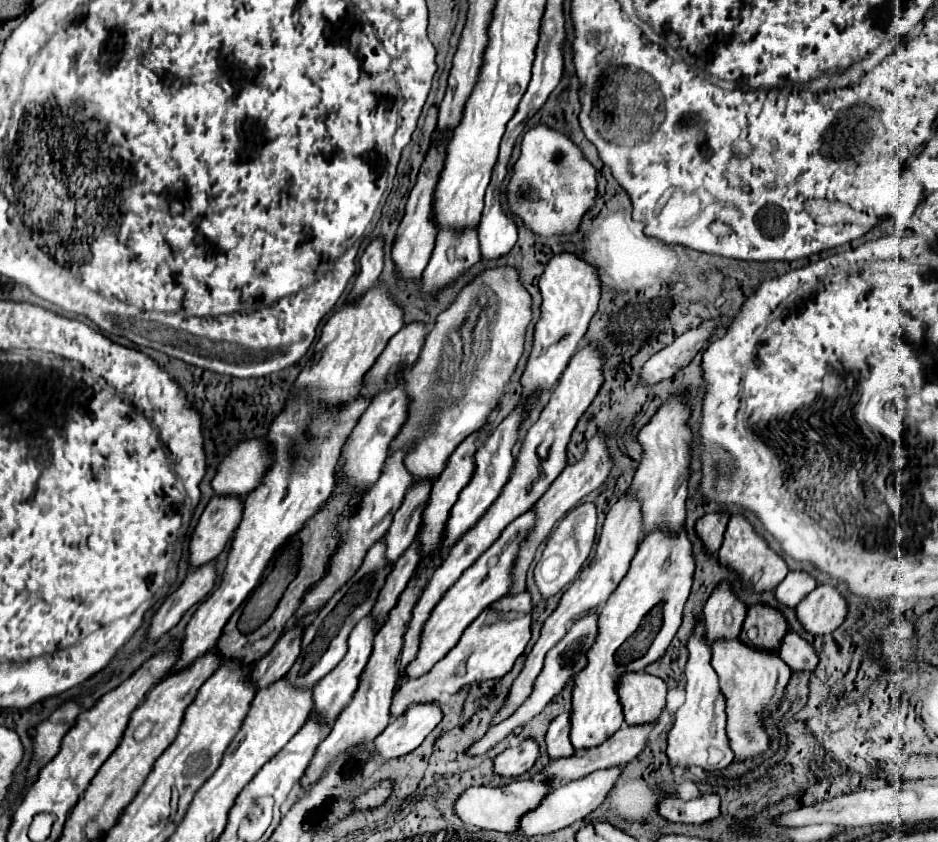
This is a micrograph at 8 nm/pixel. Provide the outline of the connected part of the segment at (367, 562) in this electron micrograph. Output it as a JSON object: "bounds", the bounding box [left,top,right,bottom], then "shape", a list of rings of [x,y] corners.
{"bounds":[287,538,393,686],"shape":[[[385,538],[377,540],[365,554],[361,568],[349,578],[349,582],[345,582],[343,588],[339,588],[333,598],[329,600],[329,604],[325,604],[325,608],[319,612],[319,616],[315,618],[315,622],[305,630],[303,636],[303,652],[297,658],[297,662],[293,664],[293,668],[287,674],[287,680],[291,680],[297,686],[315,686],[325,674],[329,674],[339,660],[345,656],[347,652],[347,638],[349,632],[353,630],[353,626],[367,616],[373,610],[373,604],[377,600],[377,594],[381,592],[385,578],[389,576],[393,564],[385,558]]]}

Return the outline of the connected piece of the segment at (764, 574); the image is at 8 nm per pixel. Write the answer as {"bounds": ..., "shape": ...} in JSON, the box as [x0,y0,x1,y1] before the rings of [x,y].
{"bounds":[719,514,789,592],"shape":[[[743,514],[731,516],[727,532],[725,532],[723,546],[719,548],[719,562],[737,570],[743,576],[743,580],[747,582],[747,586],[751,586],[755,592],[773,590],[785,578],[785,574],[789,572],[785,560],[769,548],[765,538],[755,532],[753,524]]]}

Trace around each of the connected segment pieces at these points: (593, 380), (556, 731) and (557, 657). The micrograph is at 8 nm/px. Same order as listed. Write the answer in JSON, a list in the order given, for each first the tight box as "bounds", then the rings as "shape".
[{"bounds":[397,344,605,688],"shape":[[[597,344],[583,346],[569,360],[569,366],[561,374],[557,388],[553,390],[549,402],[545,404],[545,410],[541,412],[541,418],[529,428],[525,440],[521,442],[521,450],[517,454],[513,474],[511,474],[509,482],[503,486],[503,492],[491,504],[491,508],[485,512],[485,516],[477,522],[477,526],[473,526],[473,530],[465,532],[465,536],[457,542],[457,546],[449,550],[443,564],[435,570],[433,578],[429,580],[429,584],[423,590],[419,602],[413,608],[413,618],[411,618],[411,622],[407,626],[407,632],[405,632],[403,652],[401,652],[401,660],[399,660],[397,688],[405,680],[405,664],[409,664],[409,660],[413,660],[413,656],[417,656],[421,628],[425,626],[425,620],[429,620],[429,612],[435,608],[437,600],[441,600],[441,596],[461,578],[461,574],[497,540],[497,536],[503,532],[503,528],[509,522],[513,522],[517,516],[521,516],[523,512],[527,512],[531,506],[537,504],[537,500],[543,496],[543,492],[551,486],[551,482],[567,466],[567,444],[571,440],[571,432],[577,426],[577,420],[585,414],[585,410],[589,408],[593,398],[601,390],[601,384],[603,384],[603,378],[605,378],[605,376],[601,376],[601,366],[605,366],[605,358],[601,356],[601,348],[597,348]]]},{"bounds":[547,712,573,758],"shape":[[[563,712],[551,722],[547,732],[547,752],[551,758],[563,758],[573,754],[569,730],[571,730],[571,712]]]},{"bounds":[467,612,599,756],"shape":[[[593,612],[593,614],[585,614],[583,618],[579,618],[579,620],[573,622],[573,626],[571,626],[569,632],[565,634],[565,638],[563,638],[553,650],[547,652],[543,672],[539,674],[539,678],[537,678],[537,682],[535,682],[535,690],[533,690],[533,694],[527,698],[527,702],[525,702],[511,718],[507,718],[503,724],[497,724],[497,726],[493,726],[493,728],[489,728],[487,734],[485,734],[481,740],[473,742],[473,744],[467,748],[467,754],[469,754],[469,756],[481,756],[481,754],[489,752],[495,744],[499,744],[501,740],[505,740],[515,728],[519,728],[519,726],[527,724],[531,718],[535,718],[535,716],[553,700],[553,696],[557,696],[557,694],[565,688],[565,684],[587,666],[589,646],[593,646],[595,640],[597,640],[597,616],[599,616],[599,612]]]}]

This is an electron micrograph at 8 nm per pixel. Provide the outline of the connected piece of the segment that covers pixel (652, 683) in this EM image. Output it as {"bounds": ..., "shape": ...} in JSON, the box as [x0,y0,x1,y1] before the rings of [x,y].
{"bounds":[617,672,667,724],"shape":[[[631,672],[617,680],[619,702],[625,710],[627,724],[653,722],[665,710],[667,686],[661,678],[647,672]]]}

